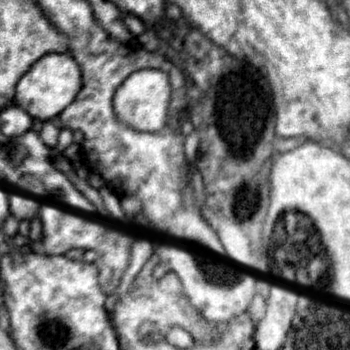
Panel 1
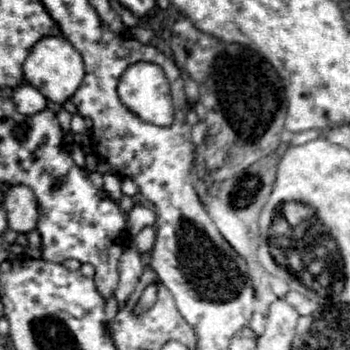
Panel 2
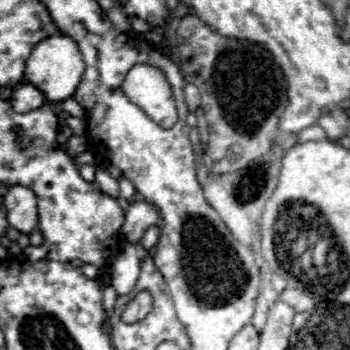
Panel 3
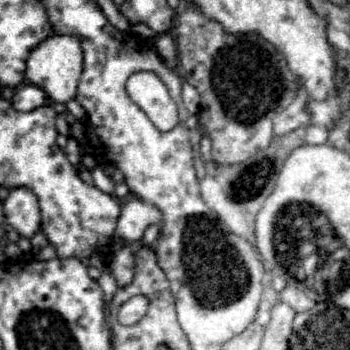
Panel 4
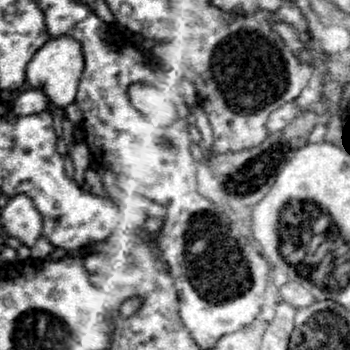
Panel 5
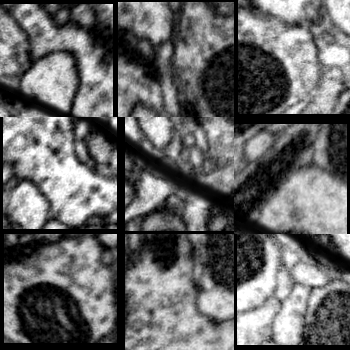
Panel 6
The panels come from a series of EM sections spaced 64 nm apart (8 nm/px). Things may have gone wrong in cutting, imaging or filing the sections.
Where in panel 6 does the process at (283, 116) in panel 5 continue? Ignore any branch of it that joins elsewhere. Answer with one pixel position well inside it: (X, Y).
(262, 143)

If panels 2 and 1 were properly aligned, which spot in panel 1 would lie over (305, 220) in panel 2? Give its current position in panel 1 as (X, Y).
(304, 231)

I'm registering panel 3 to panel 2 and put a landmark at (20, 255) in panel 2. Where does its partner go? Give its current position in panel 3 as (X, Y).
(19, 254)

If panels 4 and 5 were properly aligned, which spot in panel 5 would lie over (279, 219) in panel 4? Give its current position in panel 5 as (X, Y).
(280, 214)

